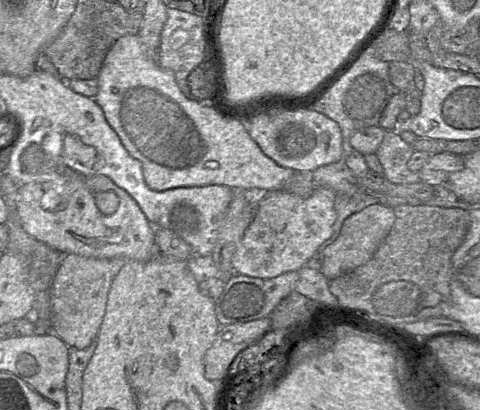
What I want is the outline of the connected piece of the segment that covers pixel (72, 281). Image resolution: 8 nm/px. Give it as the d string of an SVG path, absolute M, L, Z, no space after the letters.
M63 255L50 288L51 331L68 347L85 349L97 337L111 282L108 259Z

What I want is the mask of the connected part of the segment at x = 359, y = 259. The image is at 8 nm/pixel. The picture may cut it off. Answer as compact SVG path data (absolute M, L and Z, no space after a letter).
M372 204L350 215L342 225L337 239L322 252L322 274L332 280L368 262L390 232L395 221L393 207Z

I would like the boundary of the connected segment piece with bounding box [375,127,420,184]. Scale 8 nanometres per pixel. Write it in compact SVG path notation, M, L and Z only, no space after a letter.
M398 127L385 130L383 141L375 155L383 166L384 176L390 182L408 184L420 181L419 173L407 167L407 162L413 152L413 147L401 138Z

